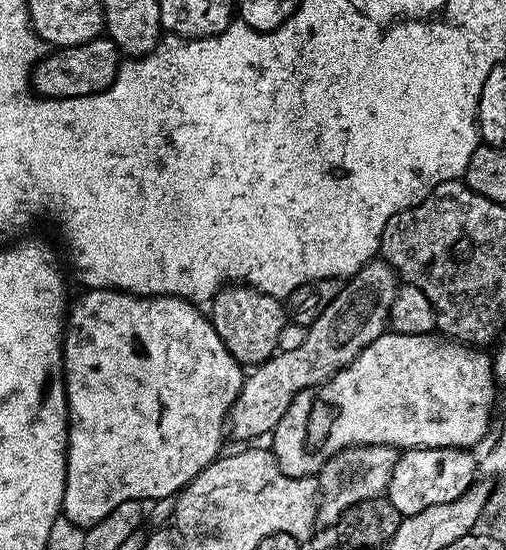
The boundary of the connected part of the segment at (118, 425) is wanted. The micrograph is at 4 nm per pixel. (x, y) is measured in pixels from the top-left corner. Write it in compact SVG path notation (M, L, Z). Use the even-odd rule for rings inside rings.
M90 288L89 293L85 293L77 302L70 304L67 309L67 316L63 321L63 368L65 370L65 402L69 405L69 444L65 447L65 503L63 506L63 515L67 519L71 519L71 523L82 527L88 527L99 523L99 519L103 519L103 515L107 515L111 511L115 511L115 507L119 507L119 503L127 503L128 501L139 501L148 503L152 497L169 497L181 492L186 485L197 478L212 461L217 460L221 449L221 433L226 432L227 418L229 408L235 403L235 399L241 390L243 380L243 366L234 359L227 351L227 347L223 343L223 339L219 339L219 335L215 331L215 327L209 322L208 316L204 312L201 313L196 304L191 301L184 301L181 297L138 297L136 293L123 293L120 289L95 289Z

